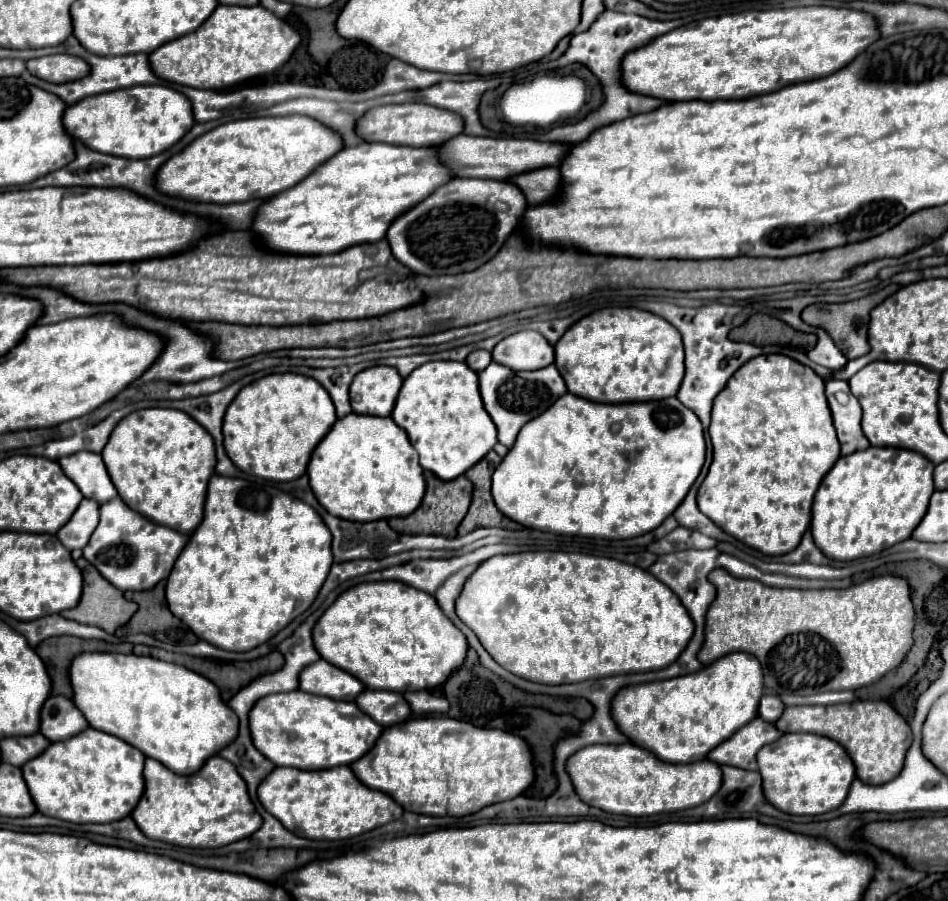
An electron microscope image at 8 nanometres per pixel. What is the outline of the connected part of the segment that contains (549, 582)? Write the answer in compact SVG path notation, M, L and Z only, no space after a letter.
M520 552L520 554L502 554L492 556L486 562L482 562L476 572L466 580L462 594L456 598L456 614L458 618L478 636L480 644L486 648L486 652L498 660L502 668L508 672L514 672L516 676L522 676L524 680L534 680L540 684L572 684L572 682L584 682L594 678L606 678L616 674L632 674L632 672L650 672L650 670L662 670L670 666L682 648L686 648L686 640L694 634L694 622L688 616L686 608L678 604L678 596L666 588L660 580L654 580L650 572L614 560L604 556L592 556L592 554L580 554L580 552Z

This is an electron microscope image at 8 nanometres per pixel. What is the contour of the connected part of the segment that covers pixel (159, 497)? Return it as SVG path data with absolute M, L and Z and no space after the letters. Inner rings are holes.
M144 408L118 422L102 450L108 474L122 500L154 524L192 534L204 516L204 498L216 466L212 436L182 410Z

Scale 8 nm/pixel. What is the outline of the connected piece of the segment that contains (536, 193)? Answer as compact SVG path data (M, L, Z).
M556 166L550 168L536 168L530 172L524 172L520 176L508 178L510 184L518 184L522 194L526 196L528 204L540 204L552 200L552 196L558 194L560 188L560 172Z

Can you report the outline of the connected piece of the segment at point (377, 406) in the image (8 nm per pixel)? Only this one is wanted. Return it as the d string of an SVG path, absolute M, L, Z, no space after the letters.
M372 366L358 372L350 386L350 402L356 414L390 416L400 392L402 376L392 366Z

